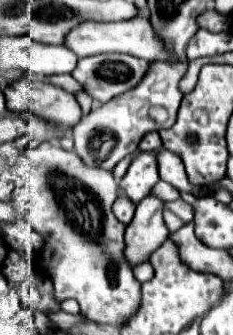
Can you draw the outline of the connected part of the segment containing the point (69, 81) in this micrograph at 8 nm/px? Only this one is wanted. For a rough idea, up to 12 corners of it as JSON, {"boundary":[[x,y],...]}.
{"boundary":[[53,75],[47,81],[55,81],[65,91],[83,91],[71,75]]}

